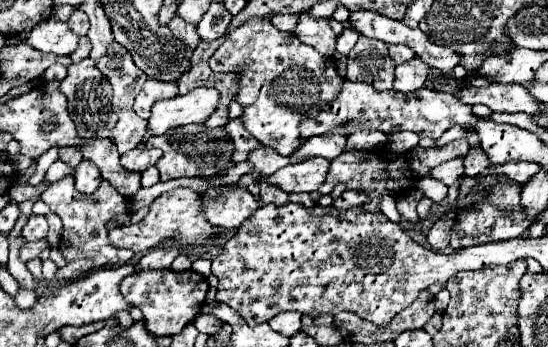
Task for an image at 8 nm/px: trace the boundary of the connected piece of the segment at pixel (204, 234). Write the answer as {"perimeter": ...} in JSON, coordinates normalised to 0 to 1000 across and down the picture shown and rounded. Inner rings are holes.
{"perimeter":[[[325,539],[325,545],[296,556],[288,573],[281,573],[270,620],[259,637],[241,643],[241,648],[223,648],[223,654],[197,666],[197,689],[208,712],[219,712],[219,718],[226,712],[245,729],[255,729],[255,723],[270,723],[270,718],[285,712],[292,695],[310,689],[310,683],[325,683],[332,706],[365,706],[365,700],[383,695],[391,683],[391,671],[394,671],[394,660],[376,637],[372,614],[365,608],[365,562],[350,545]]]}

